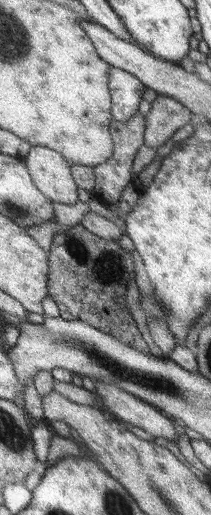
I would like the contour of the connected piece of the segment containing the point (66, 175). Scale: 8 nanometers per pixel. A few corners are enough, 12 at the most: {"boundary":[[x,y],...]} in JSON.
{"boundary":[[32,146],[23,159],[35,185],[54,202],[79,201],[72,164]]}

